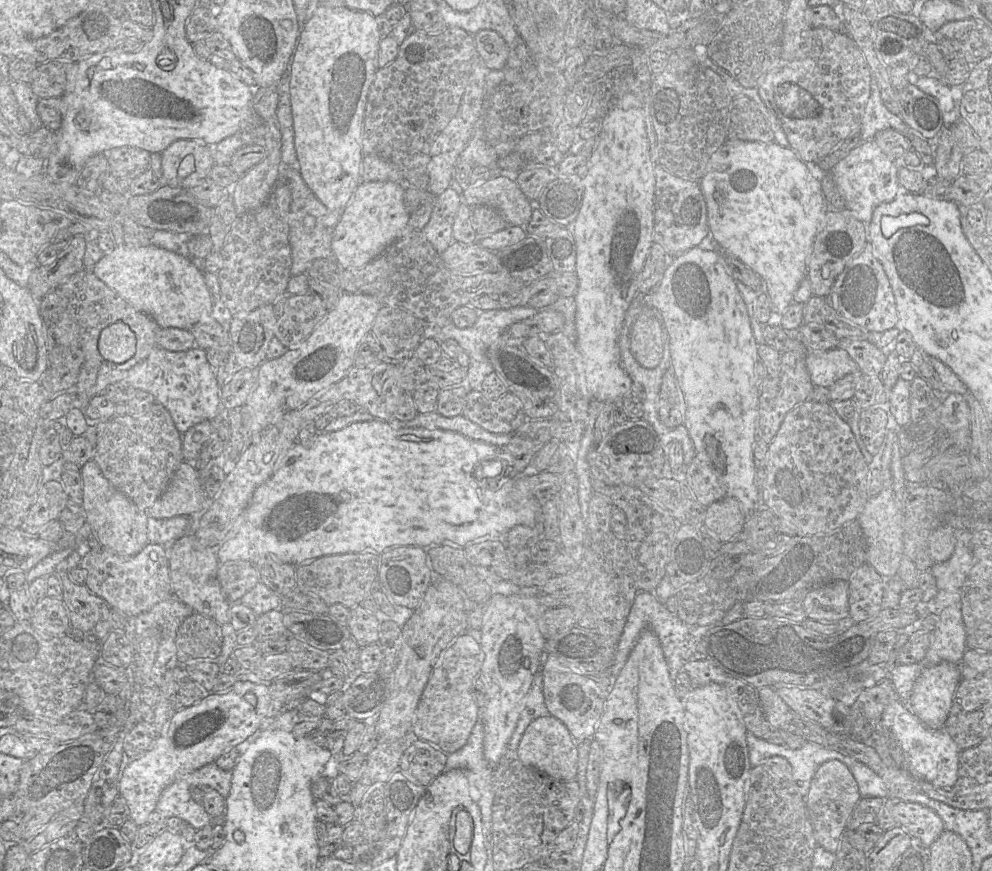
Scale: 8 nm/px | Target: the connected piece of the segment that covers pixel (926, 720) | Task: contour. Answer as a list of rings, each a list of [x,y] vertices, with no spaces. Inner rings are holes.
[[[927,665],[914,684],[907,707],[930,729],[942,729],[960,679],[958,665]]]

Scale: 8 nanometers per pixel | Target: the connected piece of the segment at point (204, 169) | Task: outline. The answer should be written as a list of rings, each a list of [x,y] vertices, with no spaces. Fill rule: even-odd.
[[[176,140],[162,152],[163,183],[188,189],[208,178],[214,165],[210,148],[203,140]]]

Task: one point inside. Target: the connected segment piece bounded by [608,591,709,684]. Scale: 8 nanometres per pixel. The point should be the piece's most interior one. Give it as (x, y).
(646, 612)

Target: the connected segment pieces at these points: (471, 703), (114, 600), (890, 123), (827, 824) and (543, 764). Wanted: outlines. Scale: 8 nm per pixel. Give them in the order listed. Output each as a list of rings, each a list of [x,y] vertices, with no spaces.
[[[465,631],[443,650],[432,669],[417,705],[411,728],[412,738],[427,741],[446,754],[455,752],[466,743],[471,729],[480,719],[480,709],[477,707],[473,696],[473,684],[477,675],[481,673],[482,660],[483,655],[479,641]]]
[[[148,543],[134,556],[121,556],[103,547],[85,550],[79,568],[85,571],[84,585],[123,617],[135,618],[173,597],[167,548],[158,544]]]
[[[871,78],[870,96],[865,106],[860,126],[861,140],[872,140],[875,134],[885,129],[906,133],[910,128],[900,116],[892,113],[884,105],[877,81]]]
[[[832,759],[817,768],[811,779],[809,791],[804,796],[804,803],[819,846],[833,854],[837,852],[848,817],[860,797],[857,782],[844,763]]]
[[[551,715],[538,717],[527,726],[519,741],[516,757],[522,764],[555,780],[570,781],[576,778],[577,745],[566,726]]]

